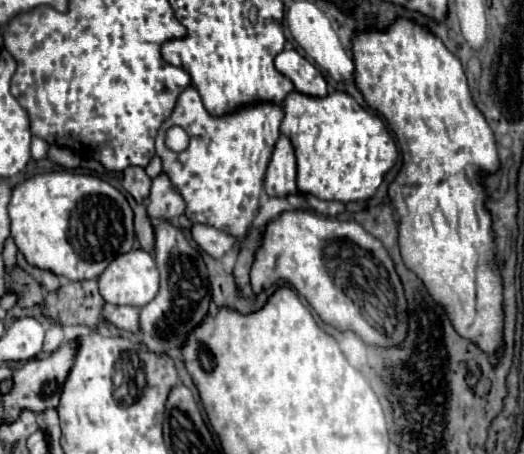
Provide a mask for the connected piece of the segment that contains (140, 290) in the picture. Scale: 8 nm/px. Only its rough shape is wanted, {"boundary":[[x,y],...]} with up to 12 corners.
{"boundary":[[143,249],[115,257],[99,275],[111,305],[145,307],[159,271]]}

